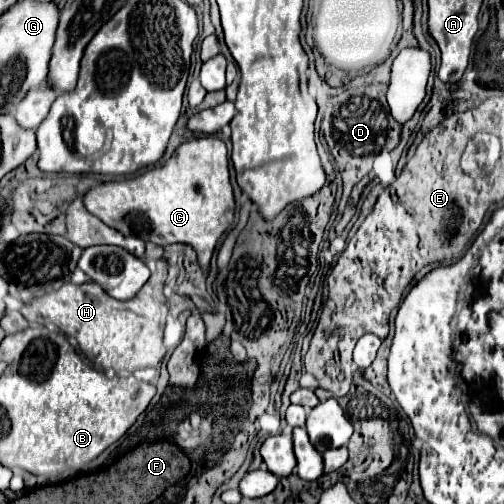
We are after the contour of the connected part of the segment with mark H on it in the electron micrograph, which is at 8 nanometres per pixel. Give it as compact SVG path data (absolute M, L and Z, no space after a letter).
M159 259L149 281L129 301L115 301L93 281L76 285L69 280L67 285L63 285L55 293L34 295L29 305L21 307L21 313L27 321L55 325L65 335L75 335L81 351L97 369L133 373L143 367L157 367L165 357L163 345L163 329L167 317L167 299L163 295L165 279L167 261Z

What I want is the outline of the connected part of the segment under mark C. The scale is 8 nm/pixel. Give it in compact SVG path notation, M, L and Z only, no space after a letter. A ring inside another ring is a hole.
M213 135L189 139L167 161L149 167L145 173L89 189L83 203L89 213L123 235L137 235L157 245L191 245L197 251L199 265L207 271L219 237L233 225L235 199L229 181L227 147Z

